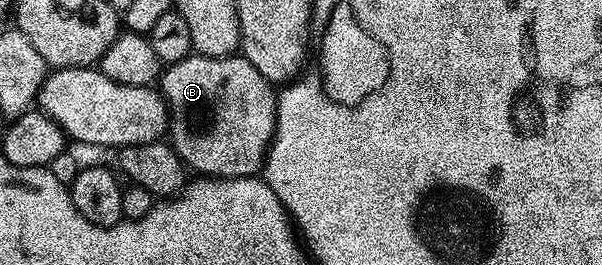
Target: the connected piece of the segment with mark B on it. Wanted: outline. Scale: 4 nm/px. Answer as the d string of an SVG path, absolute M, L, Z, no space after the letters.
M191 55L185 61L177 61L175 65L169 66L161 74L160 92L166 101L166 108L169 110L170 124L168 126L168 141L183 166L195 169L195 174L204 177L252 177L263 168L266 160L266 151L270 147L270 140L274 137L274 111L276 108L276 89L271 81L264 79L252 63L241 55L231 55L228 57L204 57L201 55Z

